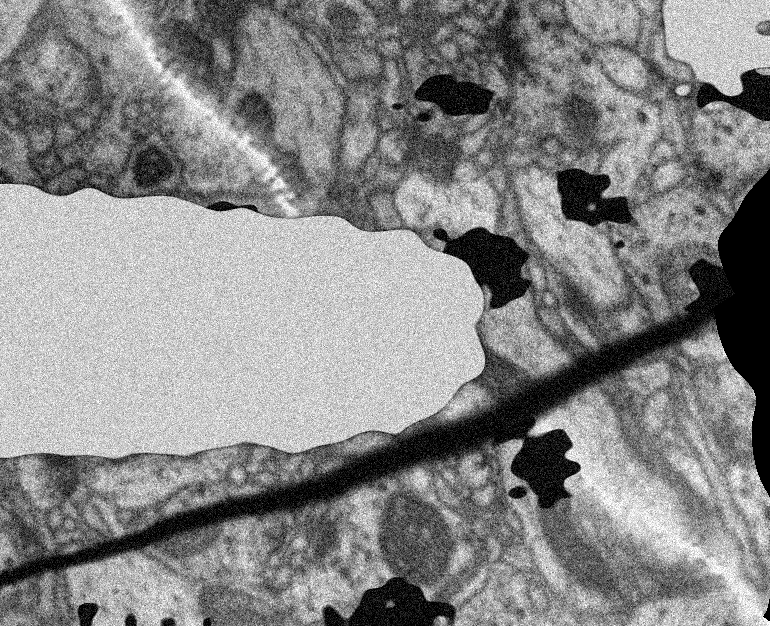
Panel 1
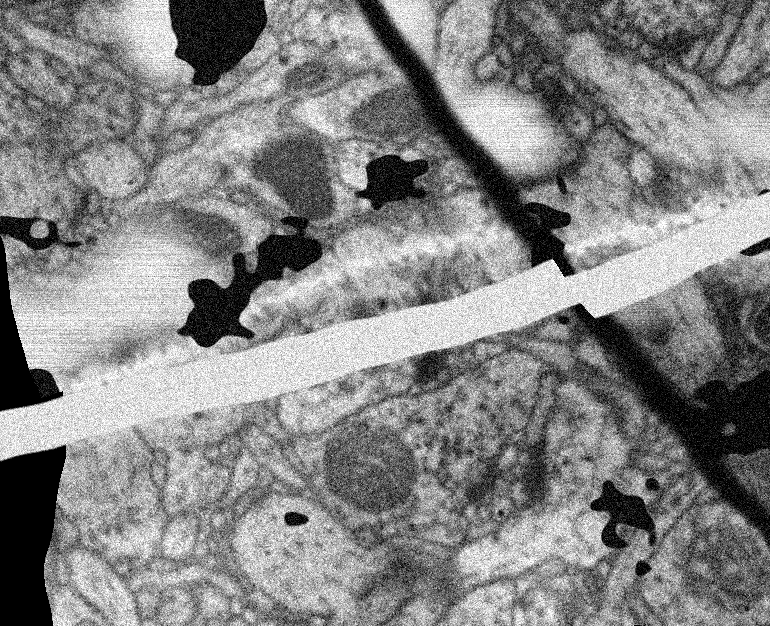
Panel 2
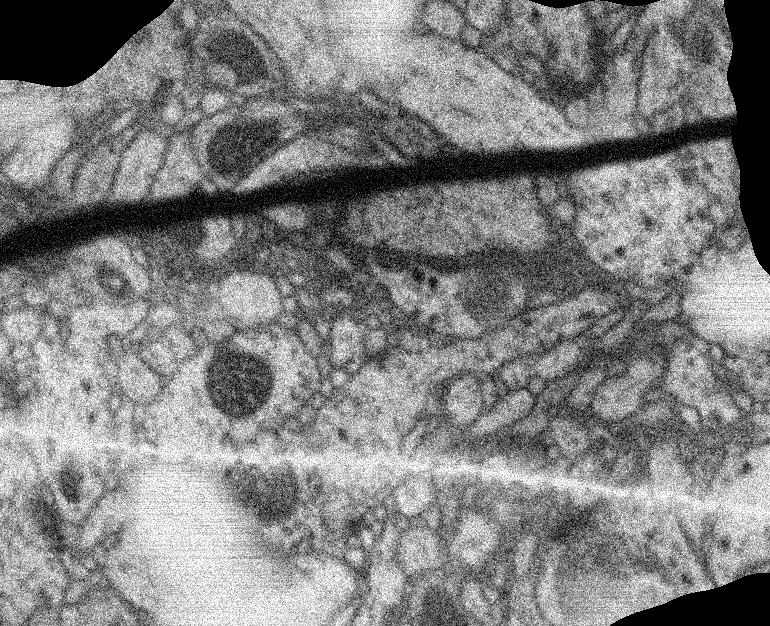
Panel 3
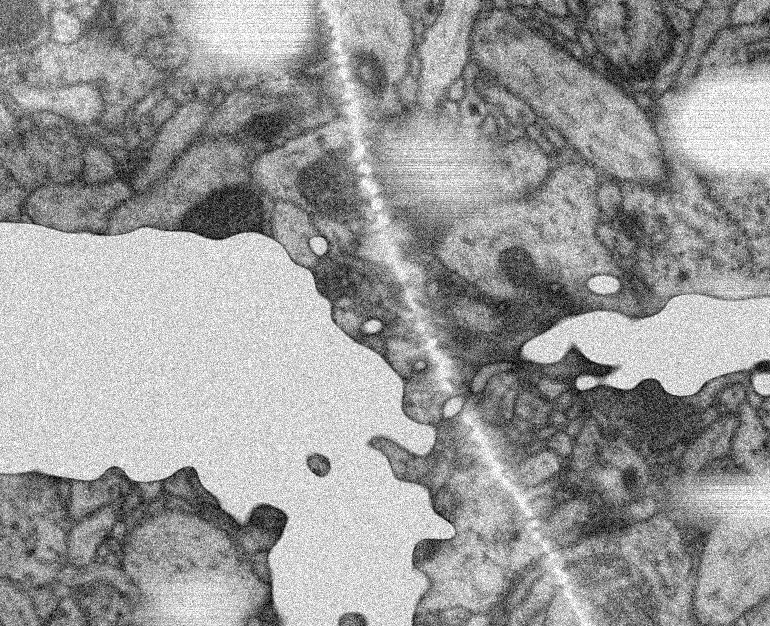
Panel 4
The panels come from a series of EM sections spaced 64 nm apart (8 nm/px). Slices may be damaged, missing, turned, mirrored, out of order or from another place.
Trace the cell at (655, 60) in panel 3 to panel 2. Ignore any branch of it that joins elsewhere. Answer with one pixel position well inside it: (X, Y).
(759, 34)

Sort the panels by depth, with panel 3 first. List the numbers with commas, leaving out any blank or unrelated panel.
3, 4, 2, 1

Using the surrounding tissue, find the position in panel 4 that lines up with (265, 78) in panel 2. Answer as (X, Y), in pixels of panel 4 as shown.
(209, 130)

